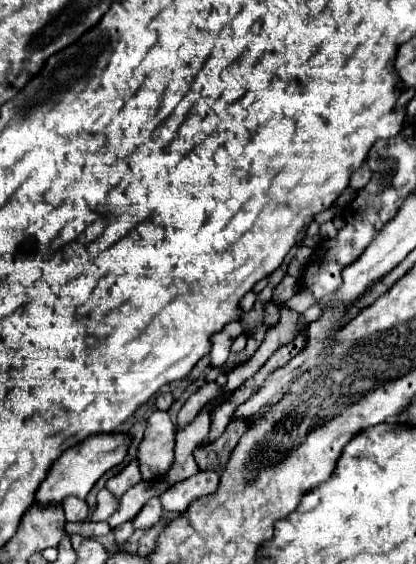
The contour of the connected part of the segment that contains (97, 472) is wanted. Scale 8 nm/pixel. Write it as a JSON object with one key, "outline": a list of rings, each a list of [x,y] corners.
{"outline":[[[95,434],[81,444],[69,448],[61,458],[57,458],[49,472],[47,478],[39,484],[39,490],[35,492],[35,504],[37,506],[49,506],[49,504],[61,504],[63,498],[67,496],[79,496],[85,498],[89,490],[95,486],[95,482],[113,466],[121,464],[127,448],[129,448],[129,436],[127,434]]]}

